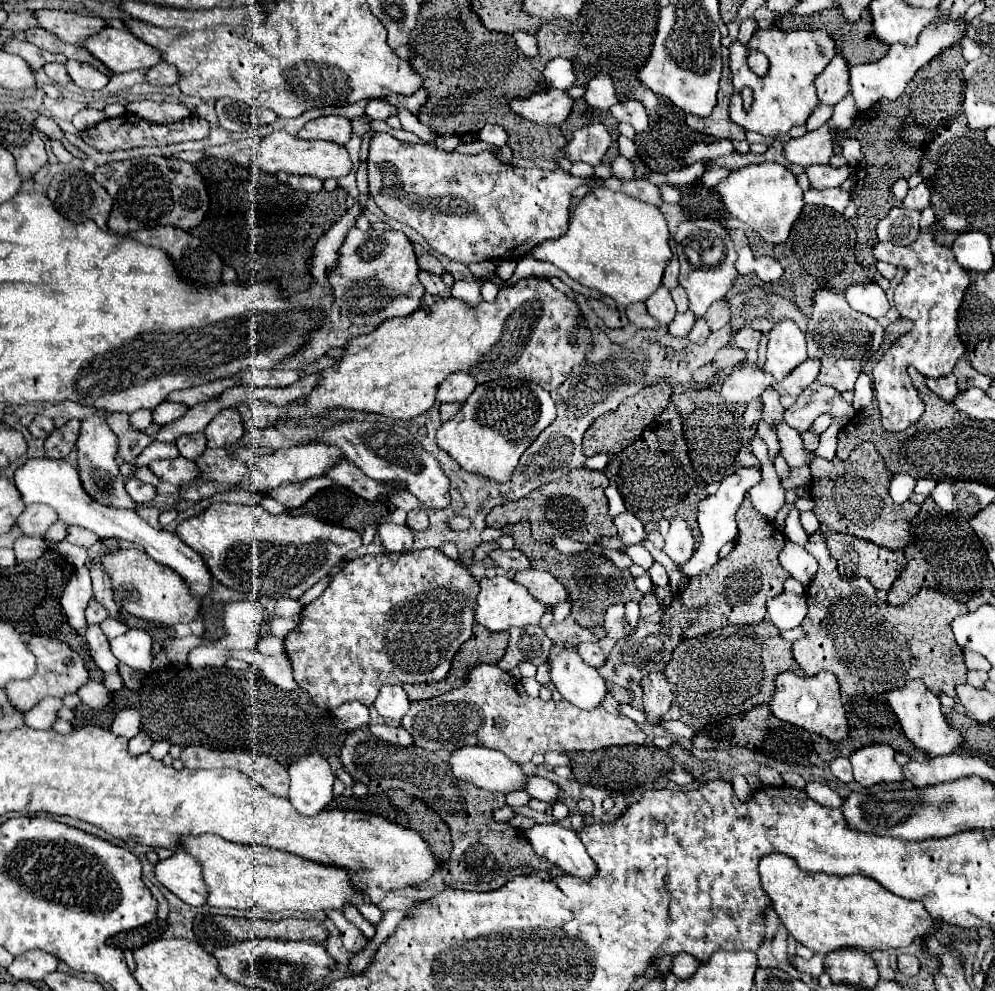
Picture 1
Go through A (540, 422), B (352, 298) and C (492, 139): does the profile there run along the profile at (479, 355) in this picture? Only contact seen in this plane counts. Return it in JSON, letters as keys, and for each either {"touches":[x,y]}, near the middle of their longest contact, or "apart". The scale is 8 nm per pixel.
{"A":{"touches":[518,379]},"B":{"touches":[398,316]},"C":"apart"}

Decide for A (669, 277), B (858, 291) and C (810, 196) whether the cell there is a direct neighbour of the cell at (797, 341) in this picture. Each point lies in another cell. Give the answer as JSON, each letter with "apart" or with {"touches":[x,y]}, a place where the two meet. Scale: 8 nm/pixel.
{"A":"apart","B":"apart","C":"apart"}

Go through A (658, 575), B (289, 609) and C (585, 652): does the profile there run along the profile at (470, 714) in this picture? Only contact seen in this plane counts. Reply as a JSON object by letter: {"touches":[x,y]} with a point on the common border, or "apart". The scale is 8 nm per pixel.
{"A":"apart","B":"apart","C":"apart"}

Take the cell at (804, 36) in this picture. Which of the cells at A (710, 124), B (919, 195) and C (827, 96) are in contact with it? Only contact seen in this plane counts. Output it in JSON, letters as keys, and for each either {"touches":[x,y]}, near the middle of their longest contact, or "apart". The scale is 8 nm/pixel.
{"A":{"touches":[732,94]},"B":"apart","C":{"touches":[816,78]}}

